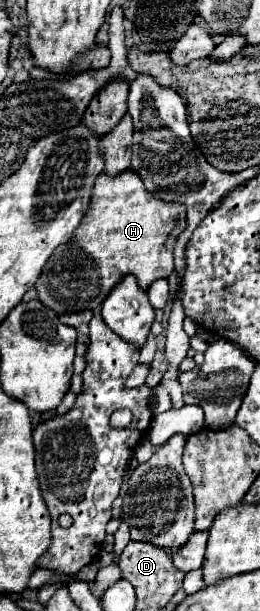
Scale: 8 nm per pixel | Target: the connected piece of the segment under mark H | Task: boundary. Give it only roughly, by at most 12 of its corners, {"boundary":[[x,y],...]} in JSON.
{"boundary":[[132,170],[100,174],[88,218],[34,286],[56,314],[94,310],[134,274],[174,272],[186,206]]}

